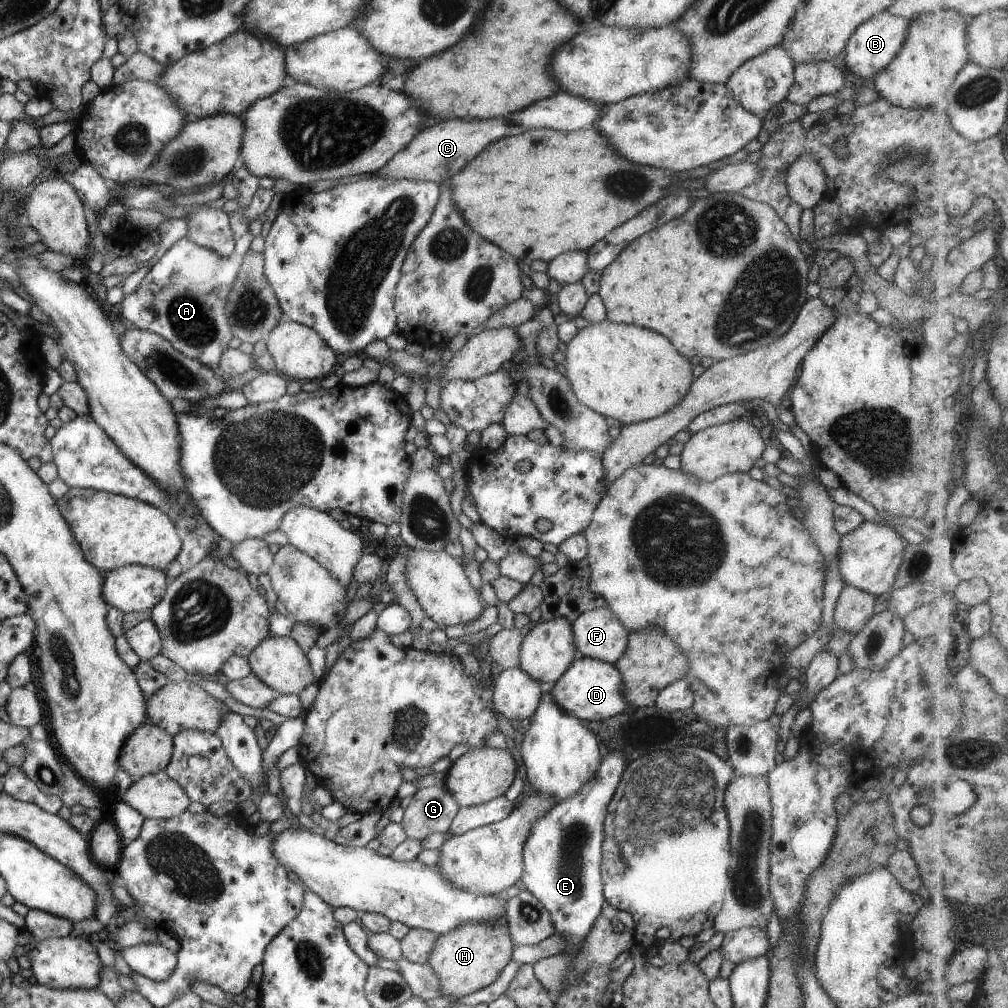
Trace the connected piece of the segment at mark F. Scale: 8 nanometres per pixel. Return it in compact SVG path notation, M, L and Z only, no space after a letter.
M608 606L584 611L572 628L580 656L615 665L626 650L629 632Z

